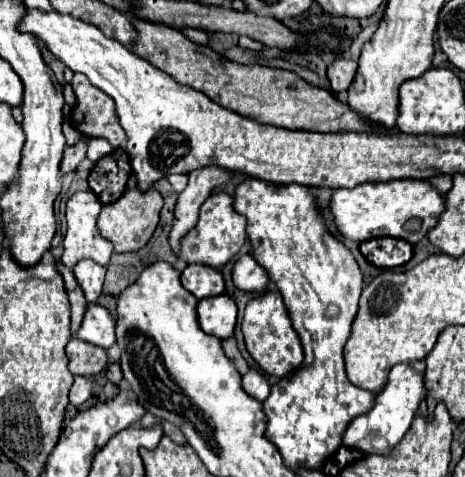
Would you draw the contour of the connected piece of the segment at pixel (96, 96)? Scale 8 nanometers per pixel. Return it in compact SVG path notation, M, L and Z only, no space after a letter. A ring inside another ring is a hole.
M74 74L72 88L76 94L76 106L72 108L72 126L90 138L104 138L114 148L122 148L126 132L116 120L116 106L110 96L104 96L96 86L88 84L86 76Z

